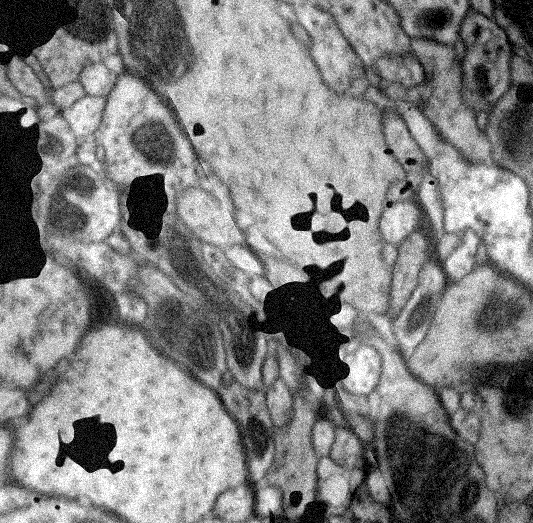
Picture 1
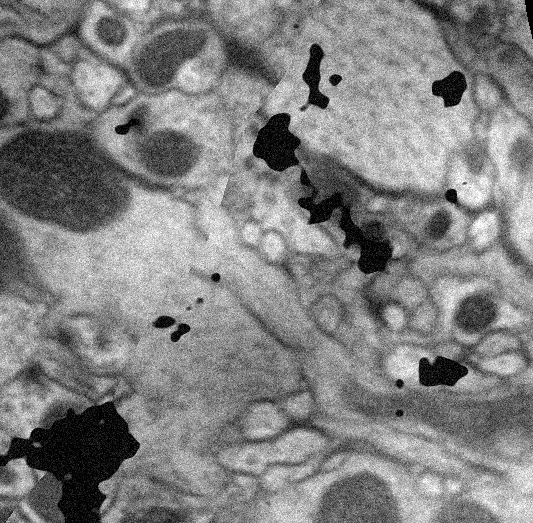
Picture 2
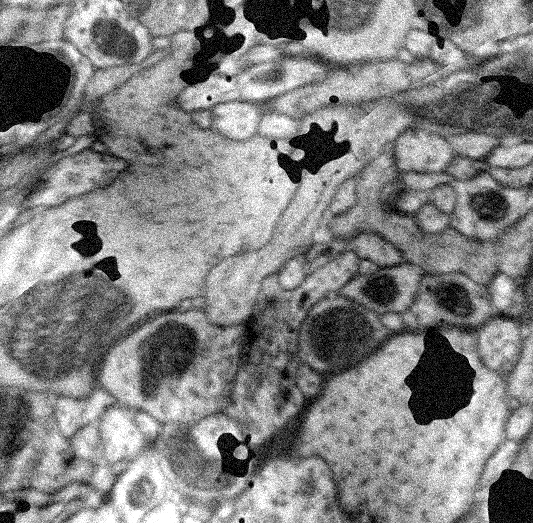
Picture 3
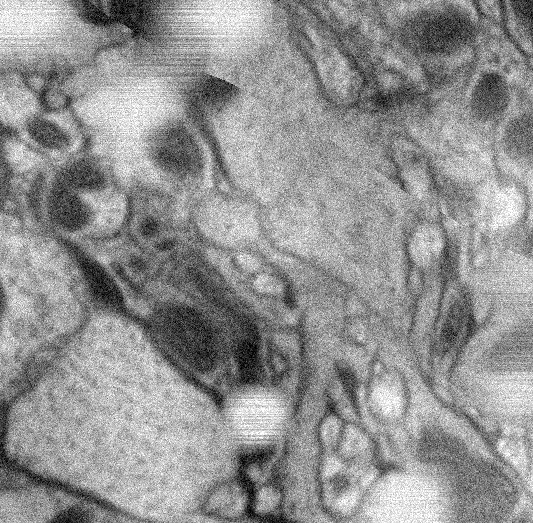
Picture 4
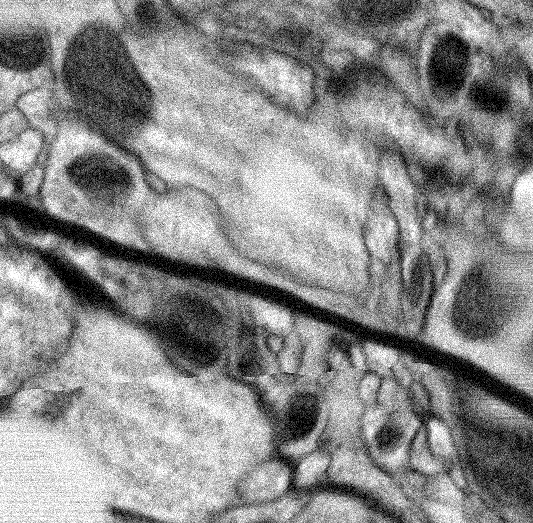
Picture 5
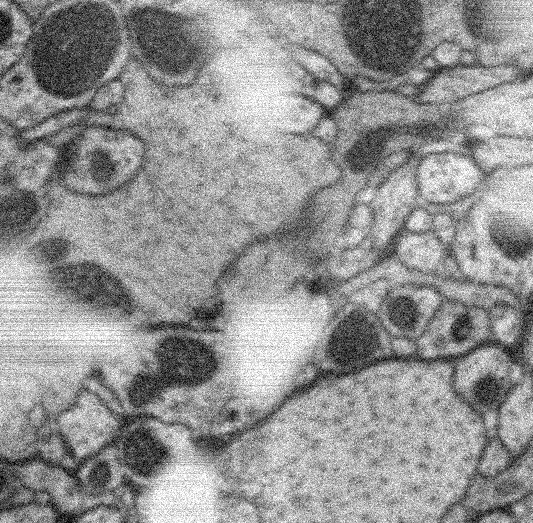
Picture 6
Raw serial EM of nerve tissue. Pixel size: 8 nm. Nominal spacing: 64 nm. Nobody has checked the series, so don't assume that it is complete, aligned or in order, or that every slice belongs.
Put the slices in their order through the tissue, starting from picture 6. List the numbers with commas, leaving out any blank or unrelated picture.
6, 2, 3, 5, 4, 1

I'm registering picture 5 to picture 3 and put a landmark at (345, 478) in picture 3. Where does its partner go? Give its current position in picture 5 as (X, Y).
(56, 360)

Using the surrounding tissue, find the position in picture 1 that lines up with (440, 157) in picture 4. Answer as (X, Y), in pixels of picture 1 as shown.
(440, 155)

